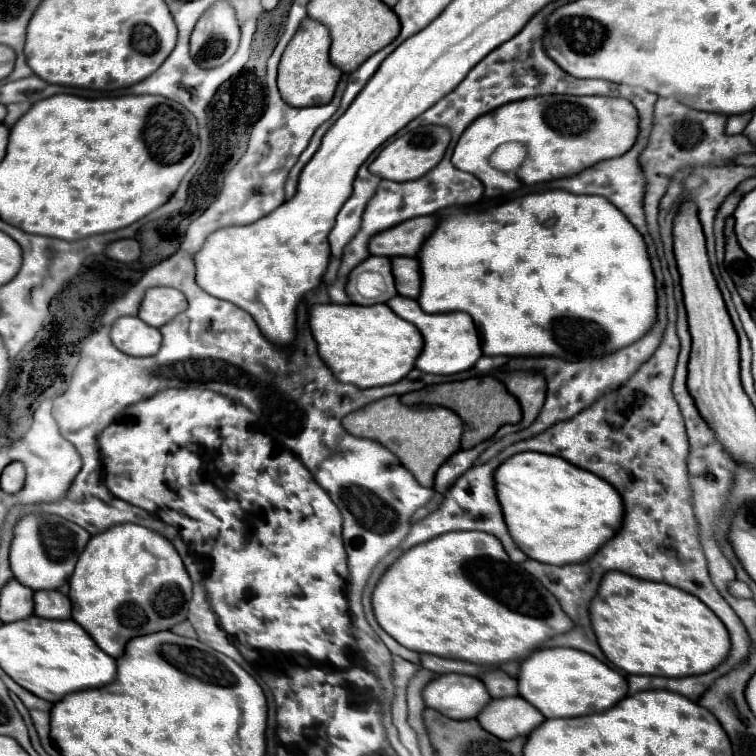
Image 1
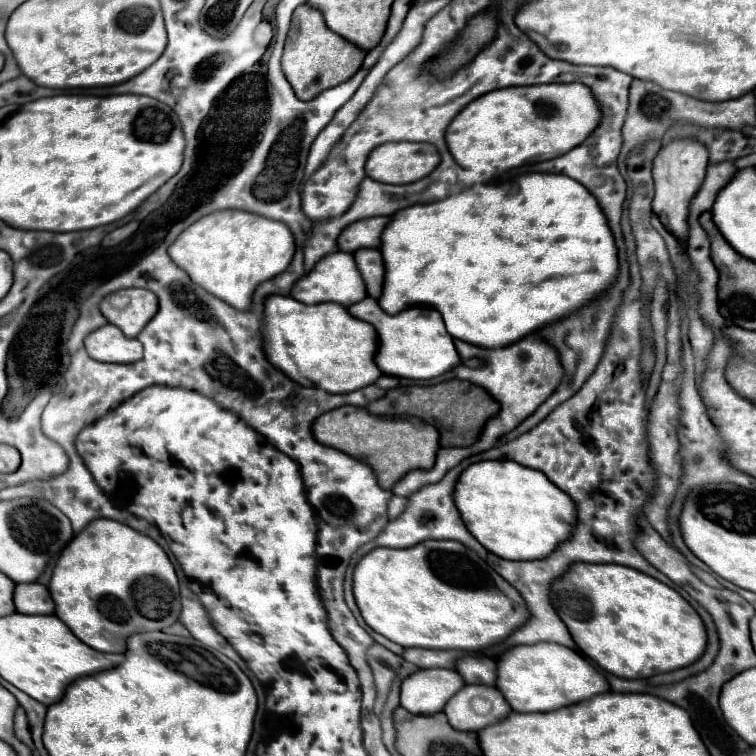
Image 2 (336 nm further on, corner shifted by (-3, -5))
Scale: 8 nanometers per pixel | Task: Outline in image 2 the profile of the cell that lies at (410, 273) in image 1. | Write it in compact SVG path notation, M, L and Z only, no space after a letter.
M368 248L368 252L356 252L356 264L360 268L360 274L364 276L368 294L372 298L382 296L382 286L384 286L384 260L380 250Z

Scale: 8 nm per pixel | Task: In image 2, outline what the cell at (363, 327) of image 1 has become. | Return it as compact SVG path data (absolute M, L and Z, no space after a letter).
M290 296L266 300L264 350L268 360L300 386L322 388L330 394L346 394L374 384L382 372L376 366L378 332L372 324L348 316L342 304L308 306Z

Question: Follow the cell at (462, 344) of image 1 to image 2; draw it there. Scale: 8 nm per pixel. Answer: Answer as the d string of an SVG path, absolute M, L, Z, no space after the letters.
M366 296L360 304L352 304L348 310L352 316L364 322L370 322L376 328L380 338L376 364L384 374L410 378L410 380L430 380L450 372L462 362L454 346L454 340L446 330L444 318L432 306L412 306L406 312L390 316L380 308L378 300L372 300L370 296Z

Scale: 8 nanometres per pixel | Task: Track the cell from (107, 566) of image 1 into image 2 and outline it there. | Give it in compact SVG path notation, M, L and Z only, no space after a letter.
M94 520L76 534L68 548L60 554L52 580L50 592L56 602L56 616L68 624L68 628L90 648L100 652L124 652L126 638L136 632L164 630L172 626L180 616L180 586L176 570L158 542L150 536L136 532L134 528L116 520Z

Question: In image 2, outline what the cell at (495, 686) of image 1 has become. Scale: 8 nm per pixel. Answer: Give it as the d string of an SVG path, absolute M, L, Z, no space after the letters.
M464 656L456 662L456 670L466 684L496 684L496 662L488 656Z

